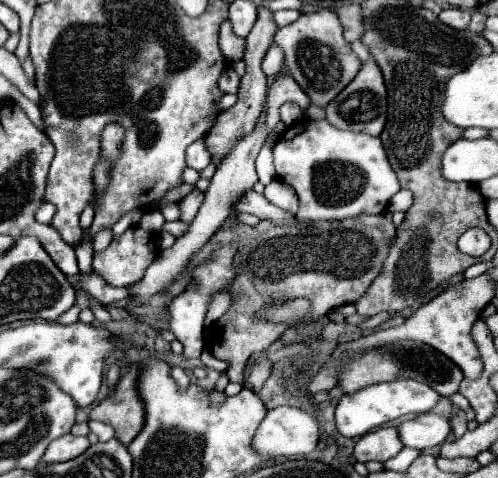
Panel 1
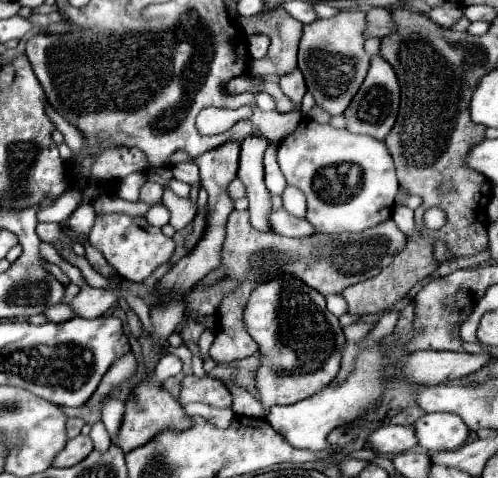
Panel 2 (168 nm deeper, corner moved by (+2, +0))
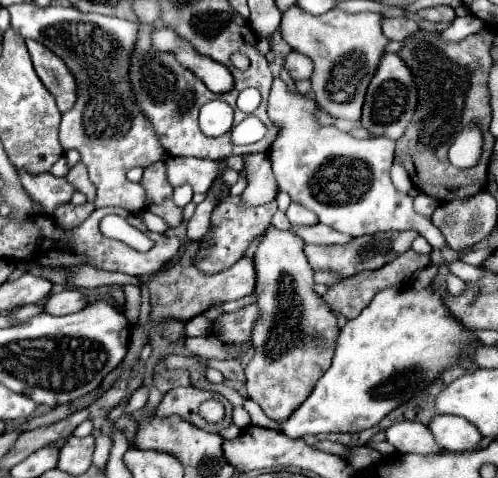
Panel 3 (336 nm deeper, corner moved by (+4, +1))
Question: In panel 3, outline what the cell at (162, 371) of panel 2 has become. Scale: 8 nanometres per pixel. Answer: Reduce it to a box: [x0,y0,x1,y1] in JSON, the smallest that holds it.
[126,386,148,414]

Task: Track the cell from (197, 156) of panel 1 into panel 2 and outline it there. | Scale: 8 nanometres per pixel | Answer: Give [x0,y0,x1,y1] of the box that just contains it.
[172,161,200,185]

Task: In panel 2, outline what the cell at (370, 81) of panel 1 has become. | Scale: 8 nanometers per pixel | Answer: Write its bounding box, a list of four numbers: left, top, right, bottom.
[344,55,400,141]

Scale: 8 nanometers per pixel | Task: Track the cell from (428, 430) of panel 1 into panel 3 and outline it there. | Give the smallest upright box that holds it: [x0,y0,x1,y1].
[428,414,480,452]

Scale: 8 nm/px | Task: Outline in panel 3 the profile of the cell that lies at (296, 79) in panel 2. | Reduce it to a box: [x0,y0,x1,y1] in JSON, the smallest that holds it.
[284,50,312,80]

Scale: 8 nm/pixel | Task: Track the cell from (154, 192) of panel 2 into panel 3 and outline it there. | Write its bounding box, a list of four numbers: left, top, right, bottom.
[8,2,165,214]

